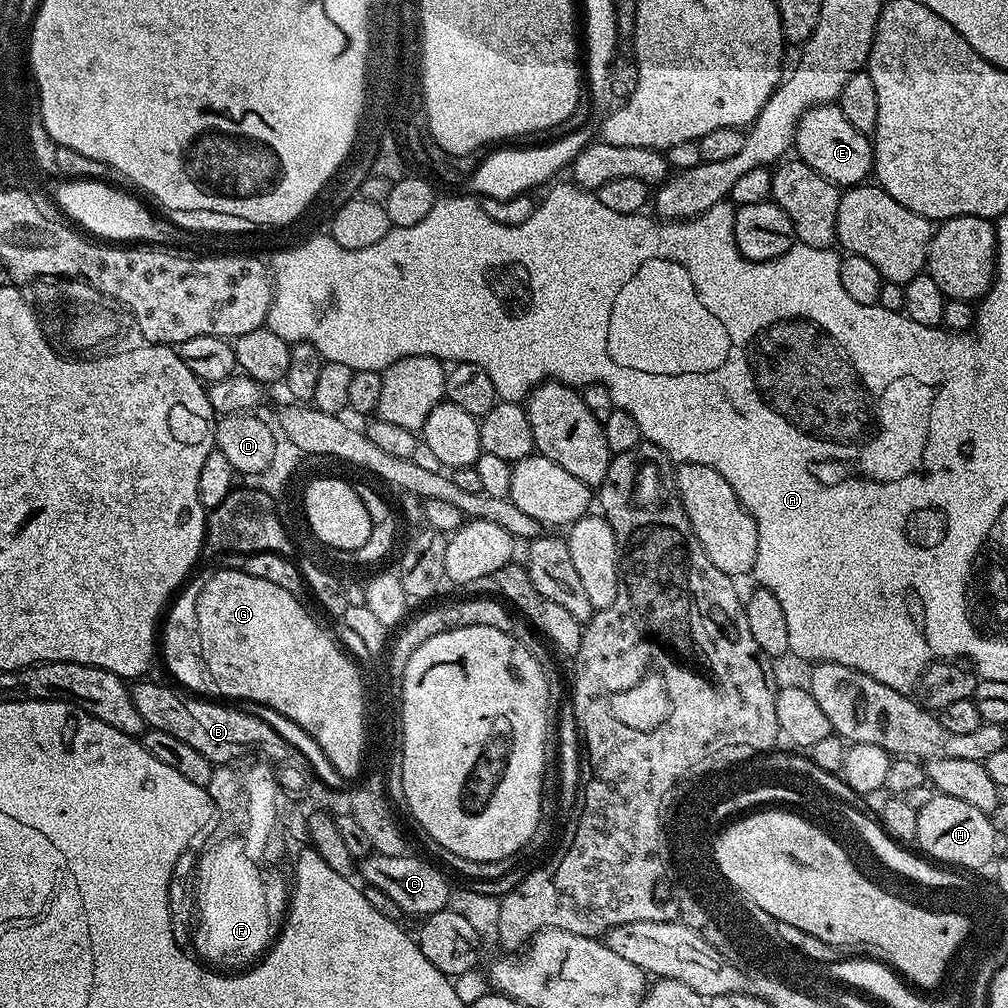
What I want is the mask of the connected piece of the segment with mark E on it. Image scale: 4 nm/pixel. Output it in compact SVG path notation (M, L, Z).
M835 103L820 104L802 114L796 127L794 152L817 174L826 177L830 183L837 186L865 183L874 168L871 139L865 133L854 130L854 126L846 122L846 114L842 114L842 110Z

